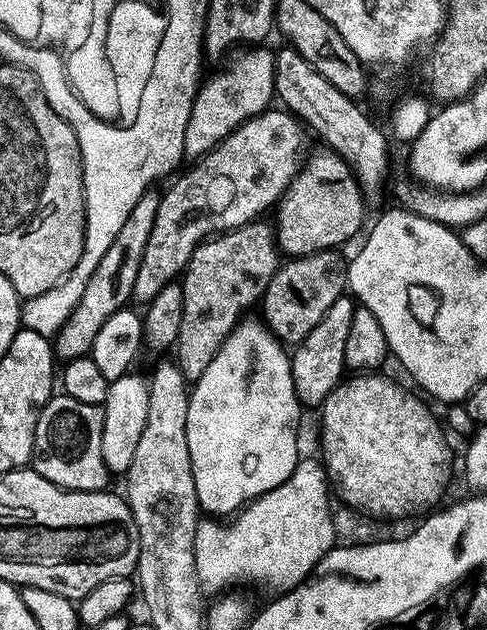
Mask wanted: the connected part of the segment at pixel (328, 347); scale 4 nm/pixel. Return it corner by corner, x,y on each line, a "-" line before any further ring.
343,295
324,311
324,319
308,331
308,335
293,350
290,358
292,383
299,401
306,407
318,407
328,399
328,395
343,380
347,372
344,359
344,343
348,343
348,330
352,327
352,315
356,308
353,296

